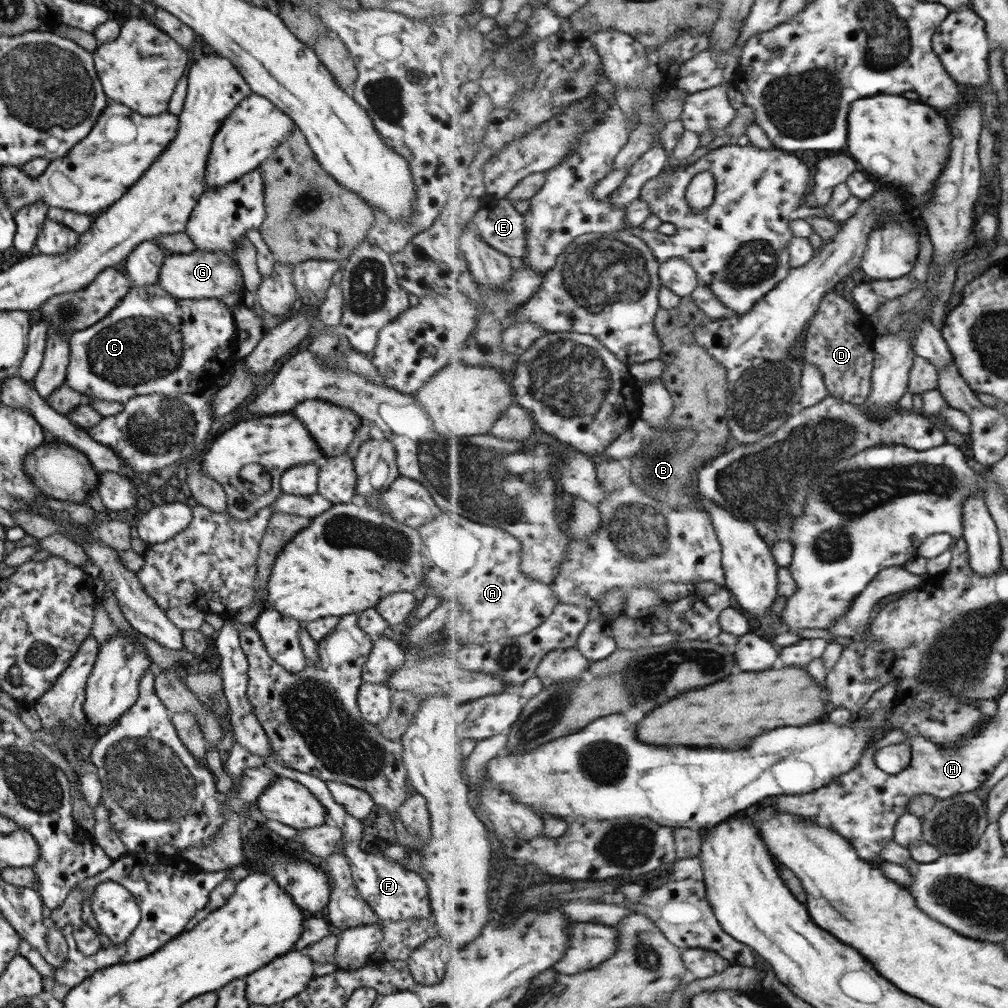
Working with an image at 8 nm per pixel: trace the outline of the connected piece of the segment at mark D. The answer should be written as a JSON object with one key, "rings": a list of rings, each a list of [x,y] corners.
{"rings":[[[836,289],[824,296],[820,310],[809,323],[807,336],[796,352],[806,364],[820,368],[829,397],[840,397],[850,404],[865,406],[873,392],[874,344],[877,336],[871,317],[862,313],[855,302],[841,297],[839,289]]]}

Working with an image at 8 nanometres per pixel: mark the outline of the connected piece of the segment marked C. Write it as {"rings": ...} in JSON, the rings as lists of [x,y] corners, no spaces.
{"rings":[[[157,281],[131,287],[107,316],[67,336],[69,354],[64,384],[86,400],[103,400],[121,405],[129,398],[140,395],[173,397],[198,394],[215,386],[219,378],[234,370],[237,333],[230,308],[219,299],[179,300],[168,295]]]}

